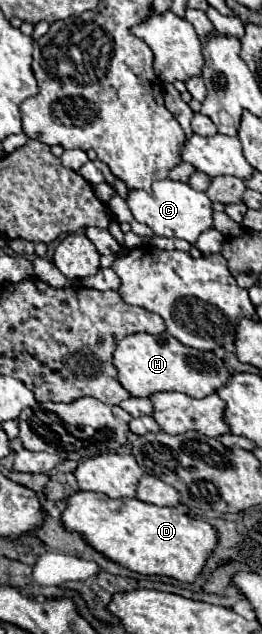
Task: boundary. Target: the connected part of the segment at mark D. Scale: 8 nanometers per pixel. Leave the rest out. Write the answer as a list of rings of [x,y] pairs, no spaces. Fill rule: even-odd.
[[[76,491],[68,497],[66,509],[60,515],[62,525],[66,531],[78,533],[92,549],[102,553],[106,559],[120,563],[122,567],[128,567],[142,575],[166,575],[174,577],[178,581],[194,581],[196,575],[202,571],[204,559],[214,549],[214,527],[210,527],[202,519],[192,519],[186,513],[180,513],[176,507],[158,507],[152,503],[144,503],[140,499],[110,499],[100,493],[88,493],[88,491]]]

